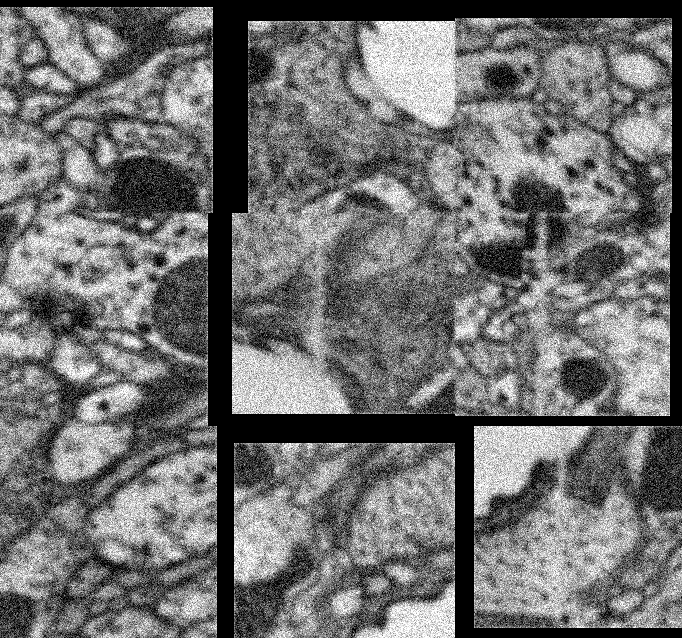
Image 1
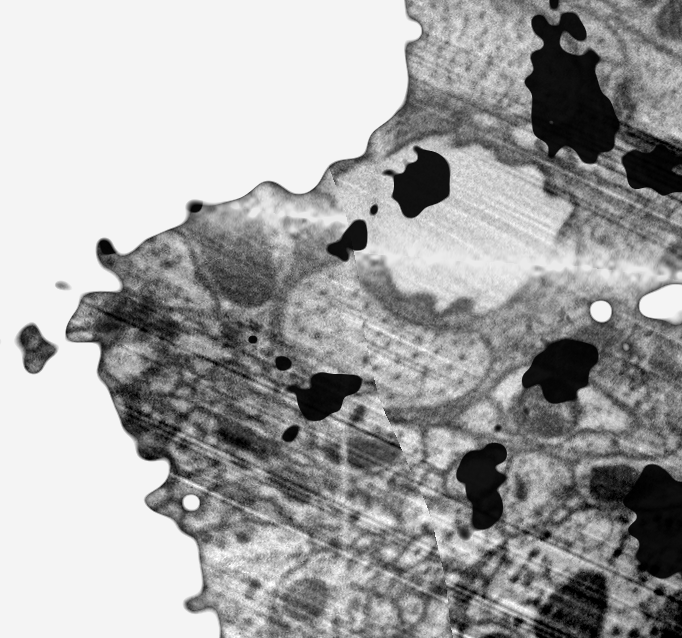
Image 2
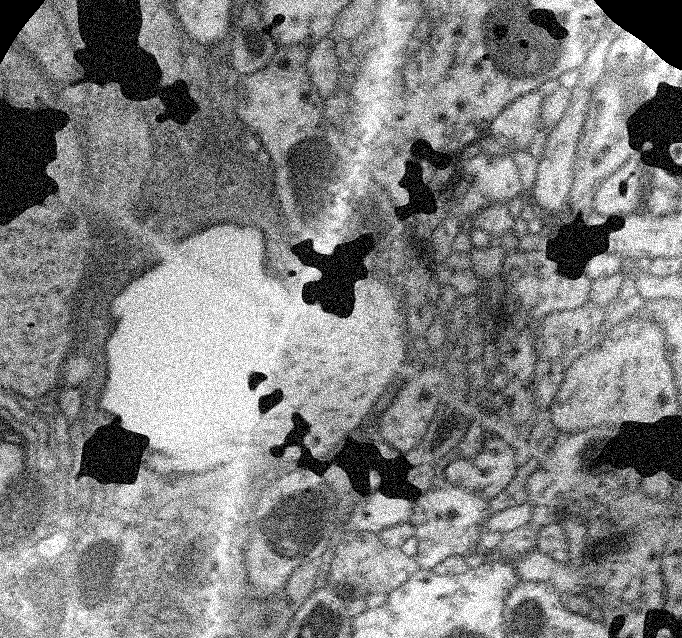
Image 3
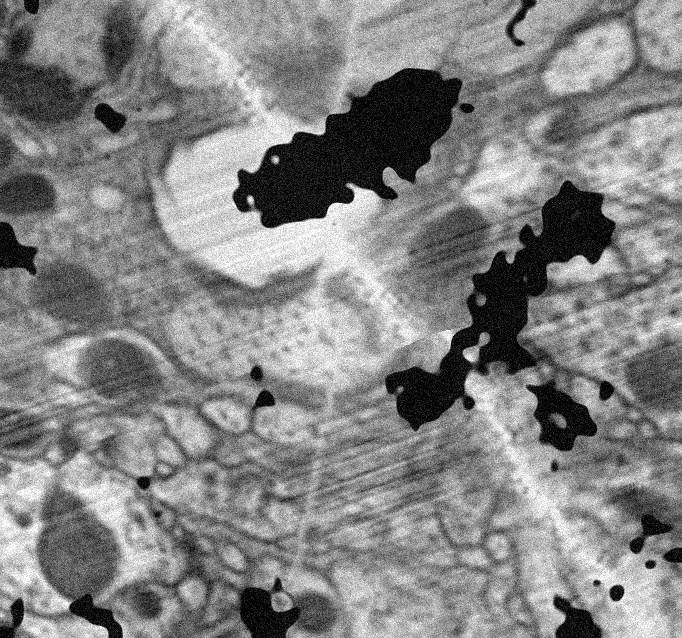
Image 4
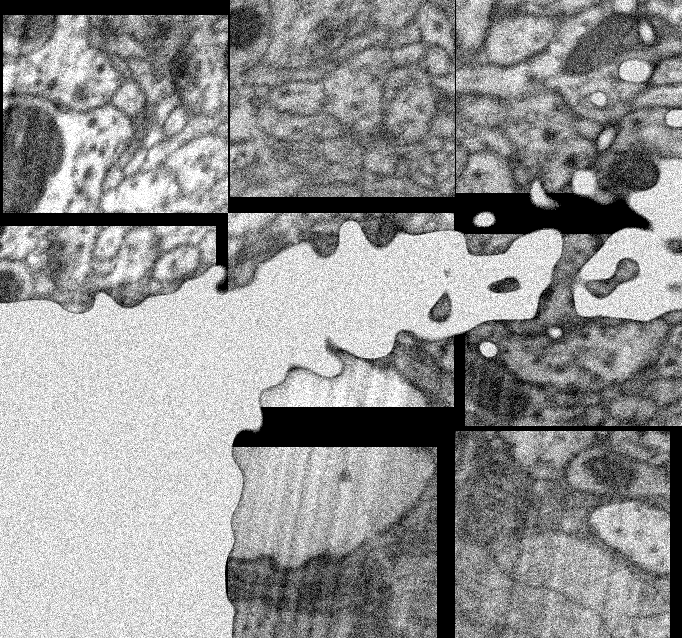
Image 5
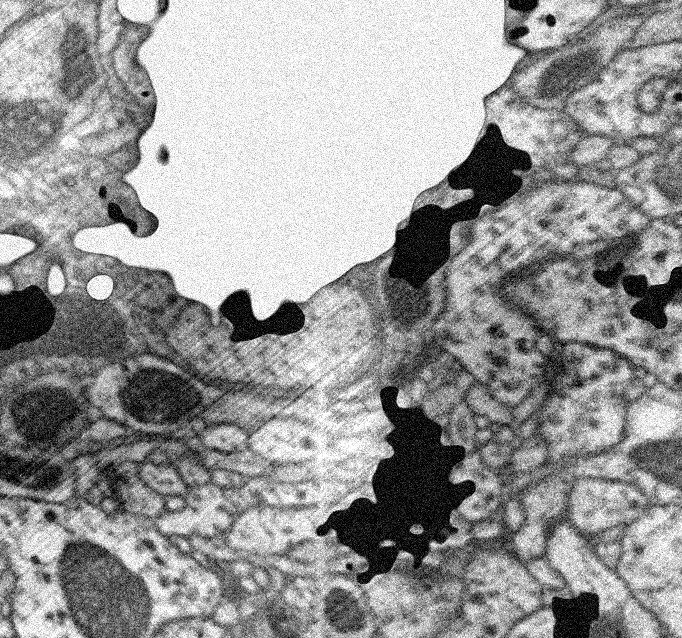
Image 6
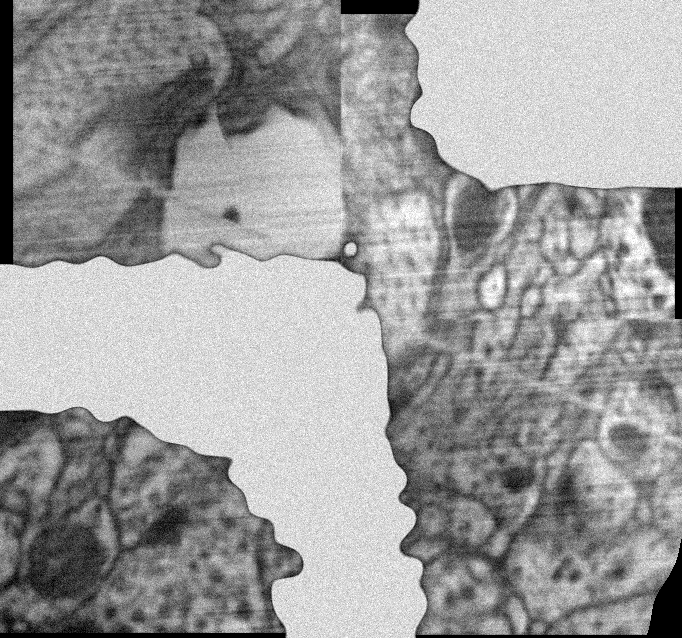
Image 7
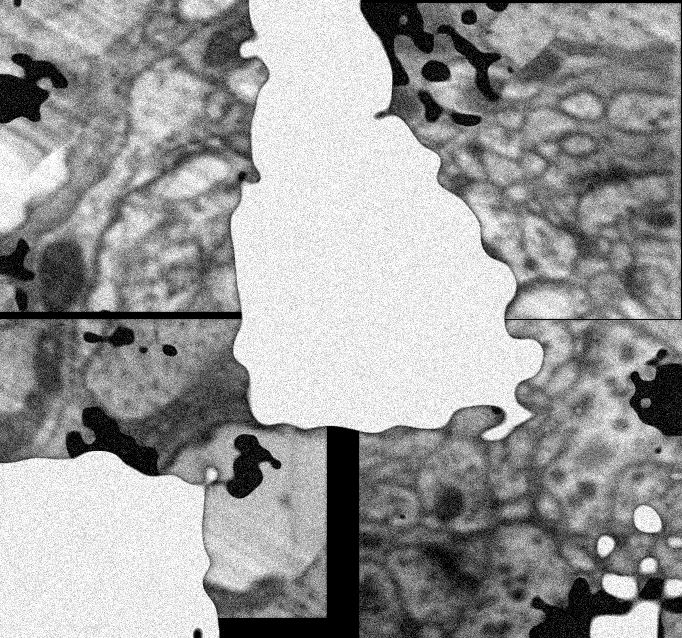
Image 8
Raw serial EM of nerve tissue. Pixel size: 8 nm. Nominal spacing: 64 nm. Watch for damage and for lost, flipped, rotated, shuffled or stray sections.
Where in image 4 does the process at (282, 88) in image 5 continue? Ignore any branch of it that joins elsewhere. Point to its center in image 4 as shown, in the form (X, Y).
(364, 536)

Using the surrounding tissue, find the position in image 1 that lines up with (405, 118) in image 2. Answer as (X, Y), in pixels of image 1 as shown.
(290, 317)

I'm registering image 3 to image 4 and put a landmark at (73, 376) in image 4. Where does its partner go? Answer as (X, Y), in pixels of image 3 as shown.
(290, 562)

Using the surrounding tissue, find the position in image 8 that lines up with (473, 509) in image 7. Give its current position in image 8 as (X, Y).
(495, 476)

